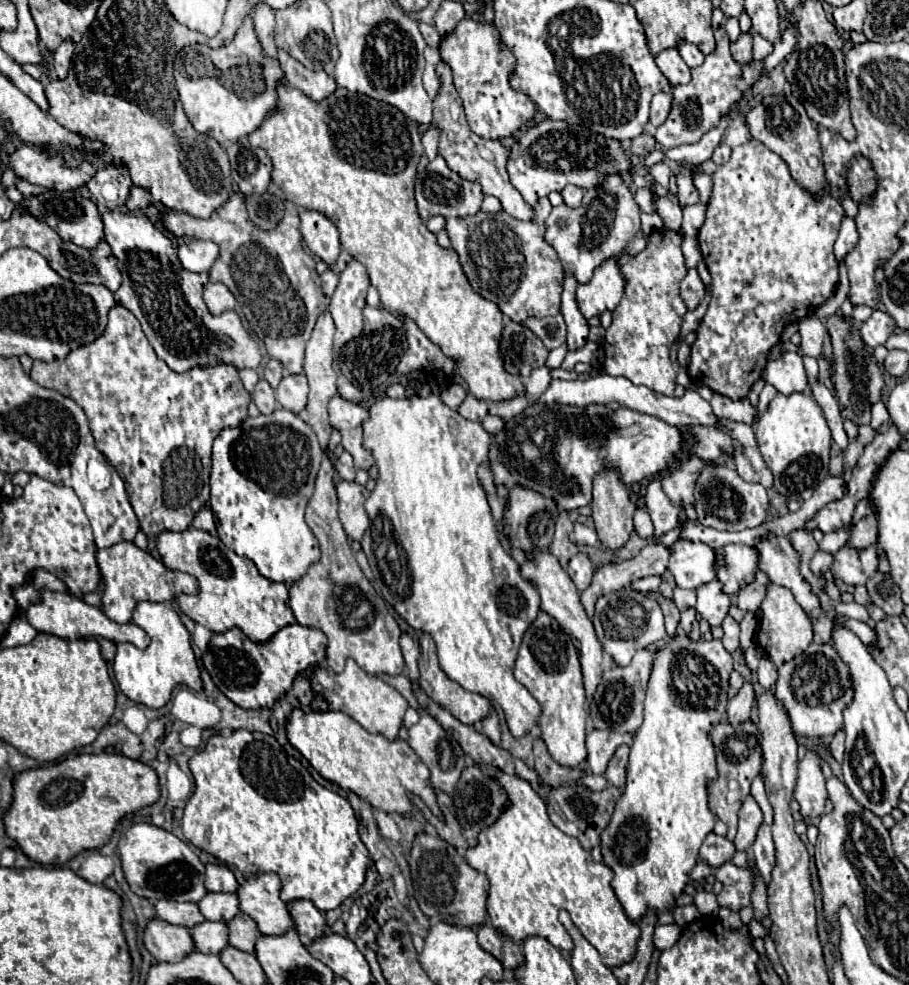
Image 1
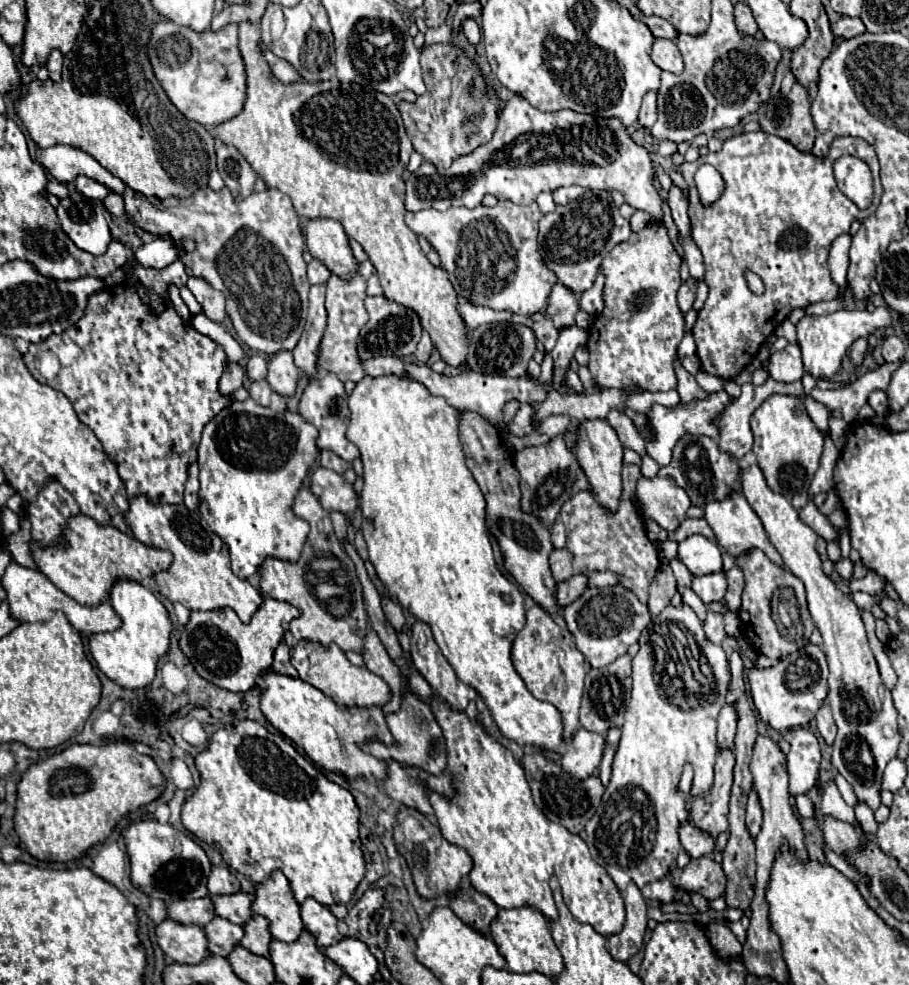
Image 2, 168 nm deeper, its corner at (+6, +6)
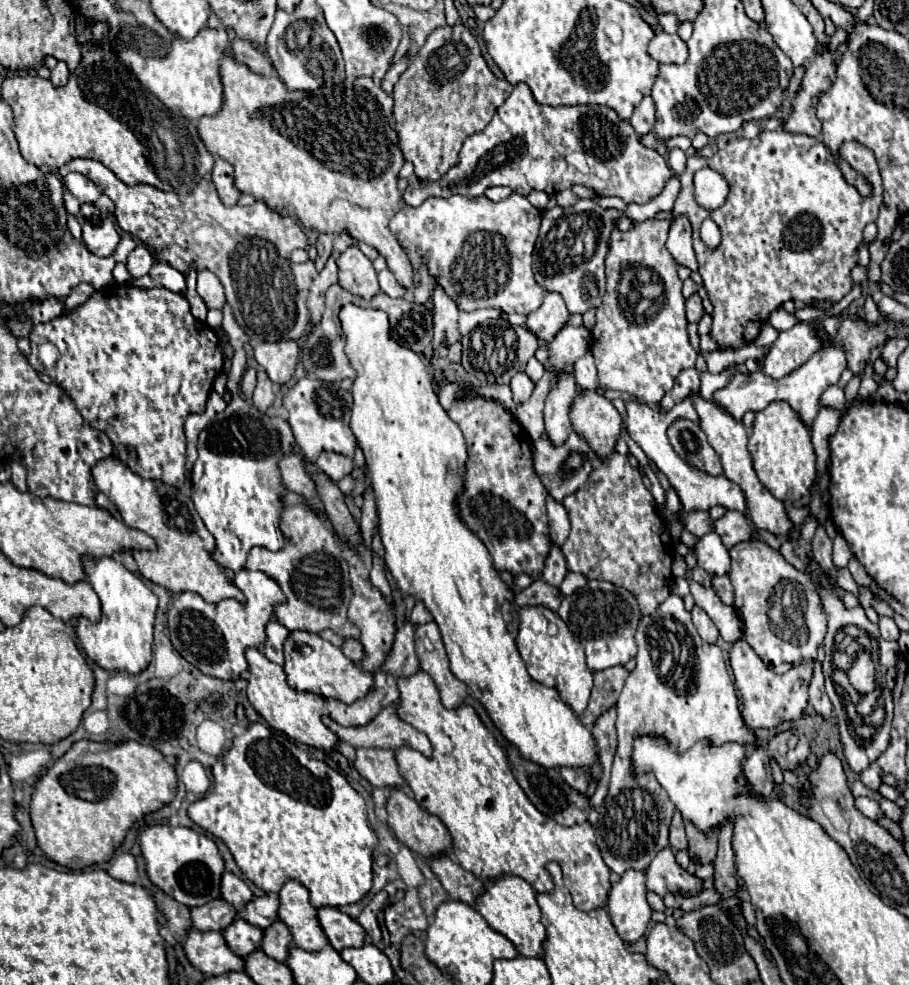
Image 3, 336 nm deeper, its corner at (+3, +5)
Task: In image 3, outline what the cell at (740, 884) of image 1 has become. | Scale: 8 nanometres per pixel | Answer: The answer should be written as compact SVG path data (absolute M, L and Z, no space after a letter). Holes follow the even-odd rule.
M665 848L656 854L648 872L646 872L646 886L648 890L656 892L660 898L666 894L680 894L680 896L698 896L702 888L702 880L696 874L684 870L678 862L671 848Z

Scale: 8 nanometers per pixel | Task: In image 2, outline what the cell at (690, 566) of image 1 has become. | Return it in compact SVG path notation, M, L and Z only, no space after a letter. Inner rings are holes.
M691 535L681 541L677 557L681 559L681 563L687 565L693 575L707 575L723 569L721 549L717 547L717 543L709 541L703 535Z

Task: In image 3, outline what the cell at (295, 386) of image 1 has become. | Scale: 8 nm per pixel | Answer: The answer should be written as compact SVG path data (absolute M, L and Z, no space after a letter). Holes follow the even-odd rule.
M294 340L254 344L254 356L272 382L286 384L296 370L298 344Z

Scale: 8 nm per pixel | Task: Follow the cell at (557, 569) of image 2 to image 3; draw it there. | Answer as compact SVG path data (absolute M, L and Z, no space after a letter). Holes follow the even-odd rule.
M554 544L554 546L550 548L550 554L548 554L548 558L546 558L546 566L544 566L544 572L542 572L540 578L542 578L544 582L552 584L552 586L558 586L558 584L564 580L566 572L568 572L568 568L566 568L566 558L564 558L562 550Z

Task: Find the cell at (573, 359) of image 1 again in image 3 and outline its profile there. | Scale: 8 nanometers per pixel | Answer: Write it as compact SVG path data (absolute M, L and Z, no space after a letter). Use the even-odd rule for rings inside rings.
M518 372L518 374L512 378L510 388L512 388L512 394L514 394L514 404L520 406L520 404L524 404L524 402L532 396L534 382L526 376L526 372Z

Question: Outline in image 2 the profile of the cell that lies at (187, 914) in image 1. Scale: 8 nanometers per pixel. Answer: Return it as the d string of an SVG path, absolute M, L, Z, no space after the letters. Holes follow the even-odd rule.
M203 897L203 899L179 899L169 903L167 907L169 919L183 923L183 925L207 925L213 917L215 917L215 909L213 909L213 901L211 897Z

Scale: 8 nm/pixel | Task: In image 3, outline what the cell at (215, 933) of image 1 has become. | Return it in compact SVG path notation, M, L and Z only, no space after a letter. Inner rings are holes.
M236 918L228 928L224 928L222 936L228 944L228 948L240 956L240 958L246 958L250 952L254 952L260 944L260 936L264 932L260 932L260 928L244 922L242 918Z

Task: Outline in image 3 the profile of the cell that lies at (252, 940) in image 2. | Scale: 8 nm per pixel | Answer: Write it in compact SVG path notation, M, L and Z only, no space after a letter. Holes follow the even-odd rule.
M276 920L272 926L268 926L264 930L264 936L262 936L262 942L260 942L260 950L266 956L270 956L272 960L276 960L276 962L286 962L290 944L292 944L292 936L290 936L286 924Z

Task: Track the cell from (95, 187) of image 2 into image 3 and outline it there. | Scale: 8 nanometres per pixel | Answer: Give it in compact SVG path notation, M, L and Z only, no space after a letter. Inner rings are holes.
M70 172L66 178L62 178L62 182L80 202L96 202L102 194L92 180L88 180L84 174L78 172Z

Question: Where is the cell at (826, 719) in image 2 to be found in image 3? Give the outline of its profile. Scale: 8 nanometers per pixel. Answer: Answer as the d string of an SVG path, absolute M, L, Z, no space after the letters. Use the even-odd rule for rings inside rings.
M816 660L816 676L812 678L812 684L810 684L810 704L814 706L816 714L820 714L824 720L828 720L832 716L832 704L824 692L824 678L822 678L822 666L820 662Z

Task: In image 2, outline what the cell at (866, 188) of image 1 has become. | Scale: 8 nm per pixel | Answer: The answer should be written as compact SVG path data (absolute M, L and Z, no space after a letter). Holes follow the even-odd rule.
M740 124L719 130L714 136L723 142L723 149L699 157L695 163L685 161L681 173L689 185L691 239L703 253L705 283L709 287L709 297L693 327L697 355L703 371L729 381L757 355L763 341L775 331L775 323L787 319L793 307L837 299L839 287L827 267L829 247L839 235L849 233L853 219L863 221L877 209L881 181L875 149L857 137L837 137L827 157L821 159L799 151L777 135L747 133ZM843 155L859 155L871 169L874 195L867 211L861 211L837 187L833 163ZM703 163L717 167L725 179L721 199L709 207L699 203L693 181L693 173ZM745 271L753 271L763 279L763 295L755 295L747 287Z

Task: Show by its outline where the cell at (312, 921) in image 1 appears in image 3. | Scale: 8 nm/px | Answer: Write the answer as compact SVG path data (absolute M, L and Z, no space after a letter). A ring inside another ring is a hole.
M330 906L318 908L318 920L320 920L320 926L322 926L328 942L338 952L342 948L362 946L366 942L366 936L364 936L364 930L360 928L360 924L356 924L354 918L346 916L338 908L330 908Z

